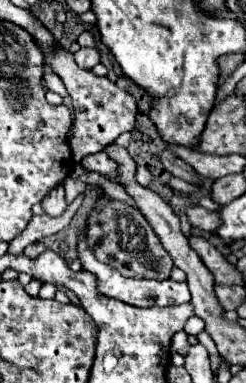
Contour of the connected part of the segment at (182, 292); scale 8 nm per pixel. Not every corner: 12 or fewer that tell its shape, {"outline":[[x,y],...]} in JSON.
{"outline":[[84,232],[82,268],[96,274],[98,290],[132,306],[190,302],[186,282],[124,278],[88,250]]}

